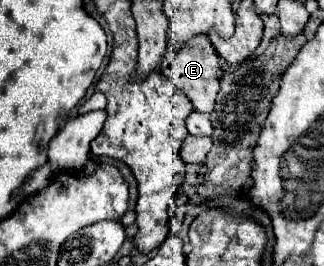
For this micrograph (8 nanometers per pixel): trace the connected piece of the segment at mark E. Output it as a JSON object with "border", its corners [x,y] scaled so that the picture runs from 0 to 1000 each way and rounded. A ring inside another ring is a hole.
{"border":[[[608,135],[565,188],[552,188],[540,203],[522,195],[503,218],[497,271],[534,308],[534,323],[546,323],[559,346],[571,346],[571,361],[590,376],[602,421],[651,421],[657,391],[664,391],[664,361],[676,346],[676,286],[682,286],[676,241],[682,241],[682,218],[657,188],[645,143]]]}

